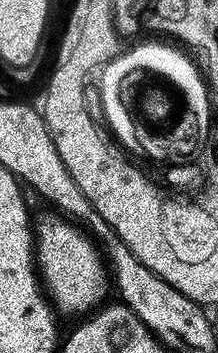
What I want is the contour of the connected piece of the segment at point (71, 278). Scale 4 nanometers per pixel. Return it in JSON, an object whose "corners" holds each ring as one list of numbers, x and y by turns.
{"corners":[[55,216,35,222,35,268,57,314,80,319,105,304,108,287,110,291,109,267,100,246,79,224]]}

